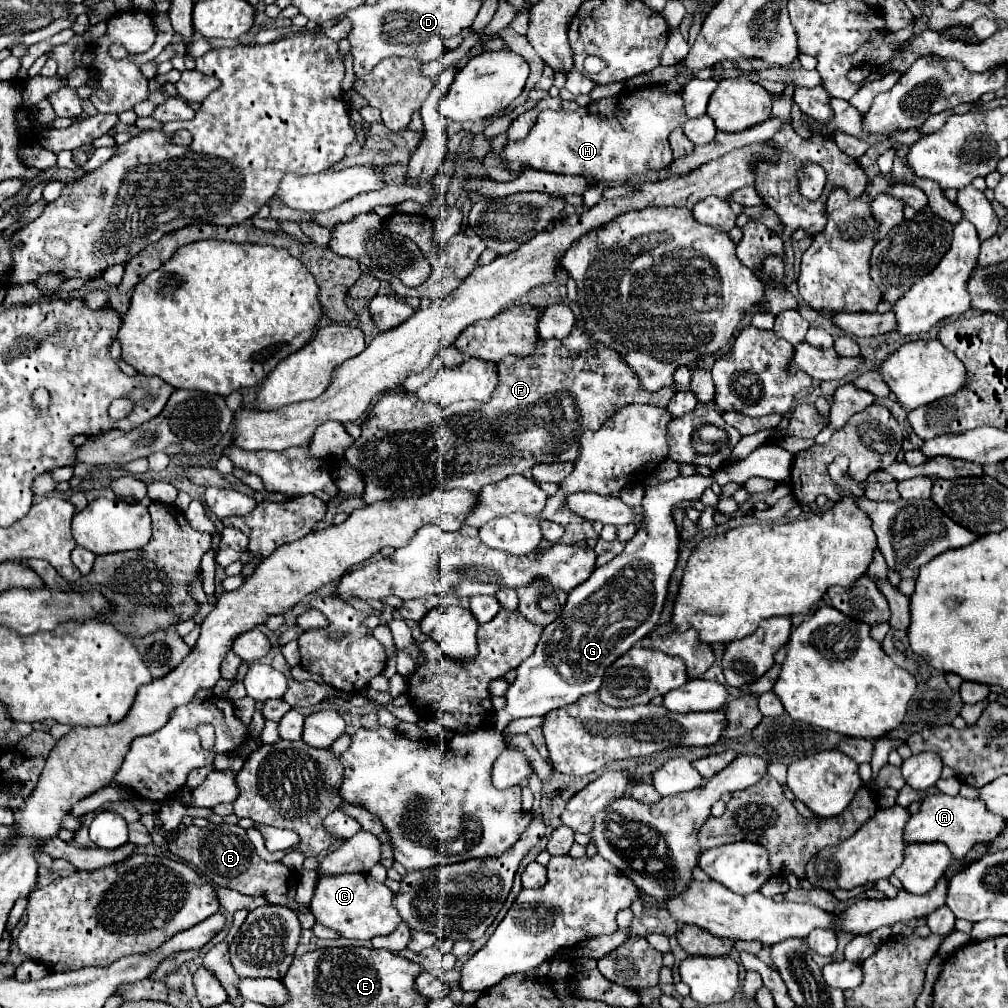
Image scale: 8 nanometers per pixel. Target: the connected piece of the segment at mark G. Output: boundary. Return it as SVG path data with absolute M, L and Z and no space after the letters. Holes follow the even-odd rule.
M700 474L678 476L670 482L648 478L648 482L650 486L644 490L642 502L644 518L638 532L624 544L622 554L596 568L586 582L570 592L562 614L544 628L534 654L518 666L516 682L504 694L506 706L494 712L494 728L498 732L518 718L544 716L550 710L576 702L584 694L598 692L604 670L656 626L680 544L670 510L676 502L700 498L712 484L710 478ZM610 614L622 614L622 620L612 620ZM562 664L570 670L564 670Z

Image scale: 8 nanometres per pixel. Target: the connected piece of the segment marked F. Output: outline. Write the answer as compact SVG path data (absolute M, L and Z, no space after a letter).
M540 340L536 354L528 358L504 358L498 362L500 386L488 402L456 402L446 406L446 412L436 402L422 402L412 392L390 390L374 404L366 420L360 424L362 436L346 450L350 466L364 474L366 492L364 502L372 504L378 500L414 498L430 494L438 488L468 488L478 492L482 486L496 484L510 474L524 474L534 464L552 462L574 462L578 458L578 438L584 430L598 430L610 414L618 408L638 400L640 404L668 406L676 394L676 386L664 386L662 390L650 392L640 386L638 376L630 366L606 344L594 342L586 352L568 350L560 340Z

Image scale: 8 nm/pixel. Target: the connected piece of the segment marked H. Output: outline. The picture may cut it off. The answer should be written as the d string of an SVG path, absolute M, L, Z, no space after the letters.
M676 82L658 84L646 90L634 90L626 96L618 94L600 102L592 102L576 112L546 110L538 116L534 130L522 142L508 142L502 154L502 162L510 162L512 168L528 164L536 170L554 174L578 174L592 176L592 192L584 192L584 204L596 206L602 200L604 182L616 182L624 186L634 174L658 172L670 166L672 150L668 136L674 128L682 128L686 122L682 86Z

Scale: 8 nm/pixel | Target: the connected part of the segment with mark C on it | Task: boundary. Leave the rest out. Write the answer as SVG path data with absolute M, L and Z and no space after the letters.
M320 874L310 910L316 922L340 932L344 938L372 940L374 936L392 934L402 922L402 918L398 918L398 912L390 906L392 896L394 894L382 882L376 882L370 874Z

